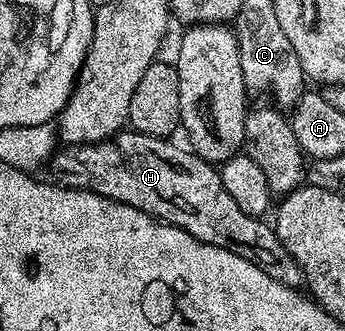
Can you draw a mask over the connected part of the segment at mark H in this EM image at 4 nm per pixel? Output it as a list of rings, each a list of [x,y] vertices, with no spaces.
[[[124,129],[106,142],[89,142],[82,146],[64,145],[50,159],[49,167],[56,174],[64,186],[71,186],[74,190],[92,190],[95,194],[105,196],[114,202],[129,204],[141,212],[151,214],[170,226],[181,228],[189,232],[189,236],[197,236],[205,244],[213,244],[217,248],[225,248],[229,252],[237,252],[237,256],[245,256],[245,260],[253,260],[273,280],[281,280],[281,284],[296,288],[304,285],[303,273],[289,256],[285,244],[275,234],[274,225],[268,224],[263,218],[254,218],[241,212],[240,206],[233,201],[233,196],[225,192],[225,184],[221,184],[219,170],[212,163],[203,158],[198,158],[190,149],[182,150],[174,146],[174,141],[166,138],[154,138],[148,134],[138,134],[136,130]]]

